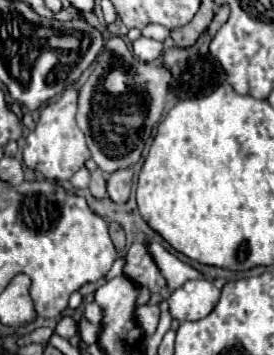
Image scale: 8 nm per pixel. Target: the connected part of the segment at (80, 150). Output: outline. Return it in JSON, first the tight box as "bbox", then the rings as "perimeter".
{"bbox":[23,87,91,181],"perimeter":[[[69,87],[57,103],[41,109],[41,117],[39,117],[37,127],[25,139],[23,163],[35,171],[41,171],[45,179],[67,181],[91,157],[87,143],[85,143],[85,135],[77,127],[75,111],[77,111],[77,89]]]}

